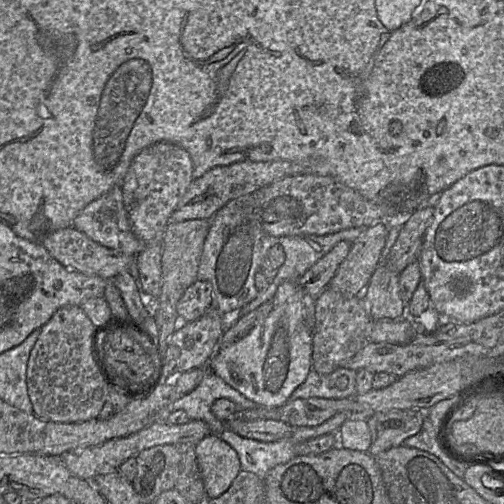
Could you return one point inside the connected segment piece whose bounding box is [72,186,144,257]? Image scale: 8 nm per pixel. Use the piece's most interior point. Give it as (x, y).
(104, 220)

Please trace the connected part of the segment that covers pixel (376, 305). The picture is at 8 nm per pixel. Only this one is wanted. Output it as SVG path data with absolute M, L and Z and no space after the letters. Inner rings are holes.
M378 264L365 287L365 301L371 320L399 319L406 316L406 305L399 295L399 274L390 271L384 264Z

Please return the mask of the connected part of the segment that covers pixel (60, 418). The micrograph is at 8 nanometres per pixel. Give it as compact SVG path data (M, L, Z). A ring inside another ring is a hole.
M81 306L61 307L40 328L40 335L29 355L26 376L35 416L59 423L98 418L109 395L109 388L91 355L91 336L95 328Z

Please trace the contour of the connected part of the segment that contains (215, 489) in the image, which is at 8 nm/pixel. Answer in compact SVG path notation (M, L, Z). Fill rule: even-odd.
M209 434L195 446L195 453L206 494L210 499L219 497L229 489L233 480L241 471L237 452L219 435Z

